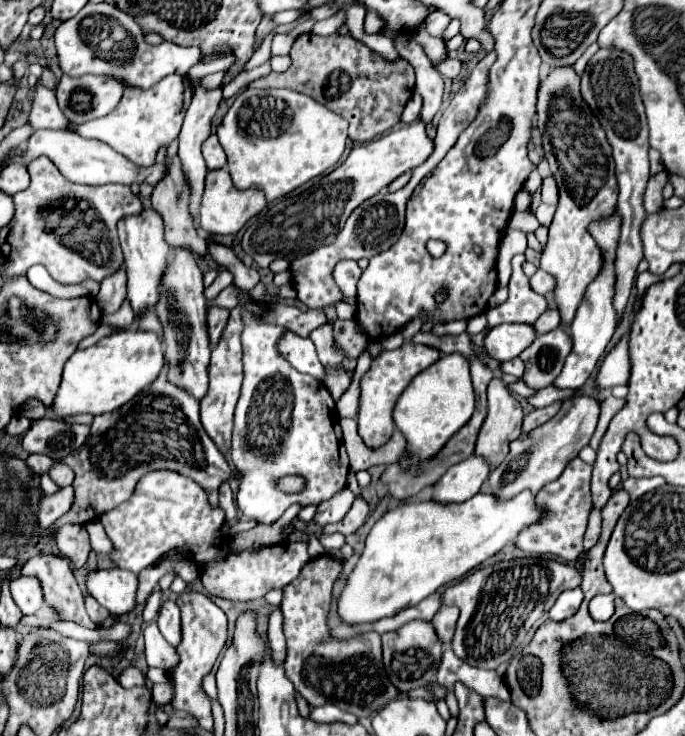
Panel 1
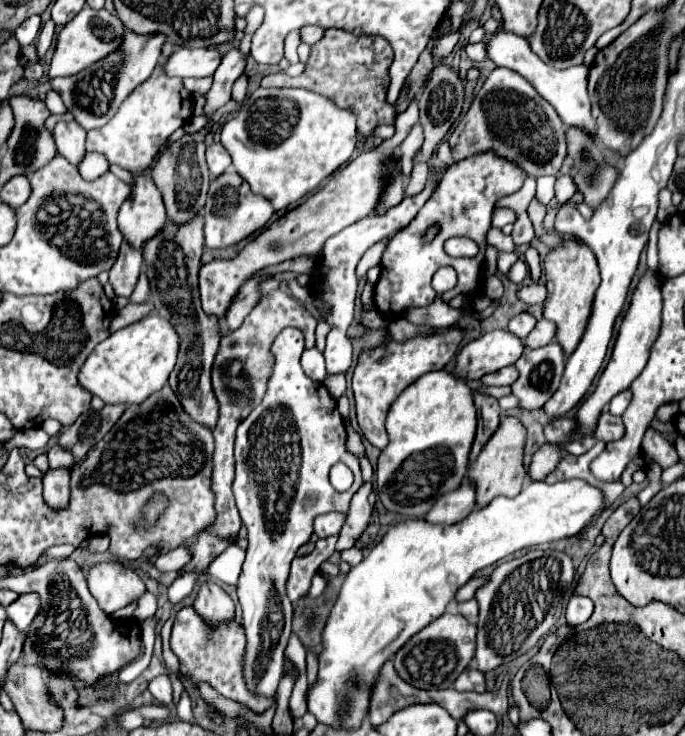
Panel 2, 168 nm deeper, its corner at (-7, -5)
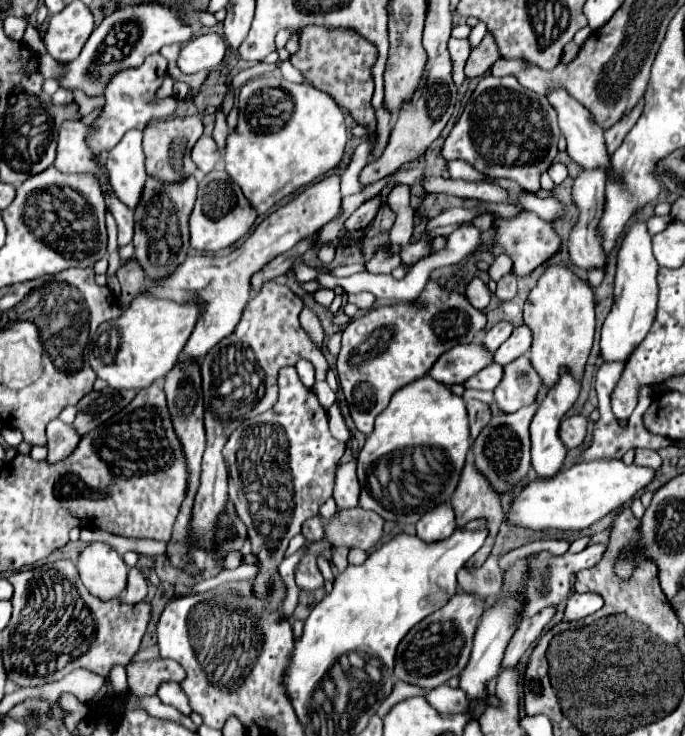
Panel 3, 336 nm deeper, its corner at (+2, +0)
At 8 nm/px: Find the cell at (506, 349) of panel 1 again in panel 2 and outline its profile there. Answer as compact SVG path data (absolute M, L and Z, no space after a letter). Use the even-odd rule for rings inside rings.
M493 330L469 342L461 354L457 354L455 370L451 370L451 374L459 380L479 380L489 372L515 364L523 350L523 340L509 330Z

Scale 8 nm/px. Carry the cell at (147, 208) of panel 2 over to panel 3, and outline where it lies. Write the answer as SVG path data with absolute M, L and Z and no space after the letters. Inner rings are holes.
M130 129L120 143L110 149L106 159L106 169L114 193L134 209L138 205L138 195L142 195L142 183L146 181L144 153L142 153L142 131Z

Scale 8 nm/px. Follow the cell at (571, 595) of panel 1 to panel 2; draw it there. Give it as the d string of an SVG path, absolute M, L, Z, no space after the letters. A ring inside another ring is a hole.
M577 594L569 596L567 608L565 608L565 620L567 620L567 624L571 624L571 626L583 624L591 616L591 612L593 612L591 600L587 600L583 596L577 596Z

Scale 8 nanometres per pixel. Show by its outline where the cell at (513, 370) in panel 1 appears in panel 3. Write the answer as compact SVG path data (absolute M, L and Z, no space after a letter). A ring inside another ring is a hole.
M490 363L486 365L482 371L478 371L474 377L470 377L464 387L466 389L480 389L480 391L494 391L496 385L502 379L502 367L498 367L498 363Z

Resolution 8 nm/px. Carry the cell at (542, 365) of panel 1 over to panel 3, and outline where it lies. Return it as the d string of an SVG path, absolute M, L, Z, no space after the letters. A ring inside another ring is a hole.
M522 355L518 361L504 367L504 377L494 389L494 399L500 411L514 413L526 405L532 405L538 397L542 381L538 373L530 367L528 355Z

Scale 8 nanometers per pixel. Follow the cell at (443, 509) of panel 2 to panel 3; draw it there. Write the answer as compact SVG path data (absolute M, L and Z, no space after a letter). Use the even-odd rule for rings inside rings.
M436 507L426 513L416 523L416 535L426 543L436 543L440 539L448 539L454 533L454 511L452 507Z

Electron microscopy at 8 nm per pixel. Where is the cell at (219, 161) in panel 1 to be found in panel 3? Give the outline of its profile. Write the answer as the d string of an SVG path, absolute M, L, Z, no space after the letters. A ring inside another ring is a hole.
M206 135L200 137L196 141L196 145L192 147L192 161L196 163L196 167L202 173L210 173L216 167L216 163L220 161L220 155L222 153L218 151L214 139L212 137L206 137Z

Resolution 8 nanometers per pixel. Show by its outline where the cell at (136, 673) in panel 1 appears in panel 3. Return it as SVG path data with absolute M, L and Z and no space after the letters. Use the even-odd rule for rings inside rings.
M164 683L164 685L158 689L158 697L162 699L162 703L176 707L182 715L190 717L190 713L192 713L190 701L188 701L186 693L182 691L182 687L180 687L178 683Z

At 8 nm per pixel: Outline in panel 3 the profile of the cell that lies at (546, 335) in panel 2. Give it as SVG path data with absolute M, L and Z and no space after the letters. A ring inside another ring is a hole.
M520 325L512 331L512 335L508 337L506 343L502 343L502 347L494 353L494 361L498 365L508 365L514 359L518 359L520 355L524 355L530 349L532 343L532 335L530 329L526 325Z

